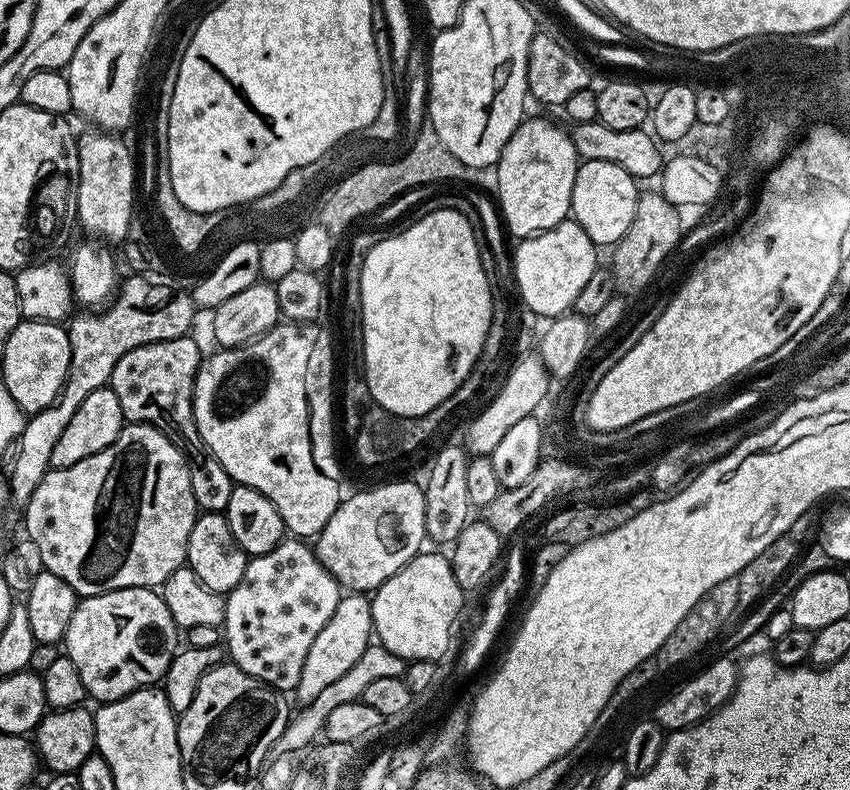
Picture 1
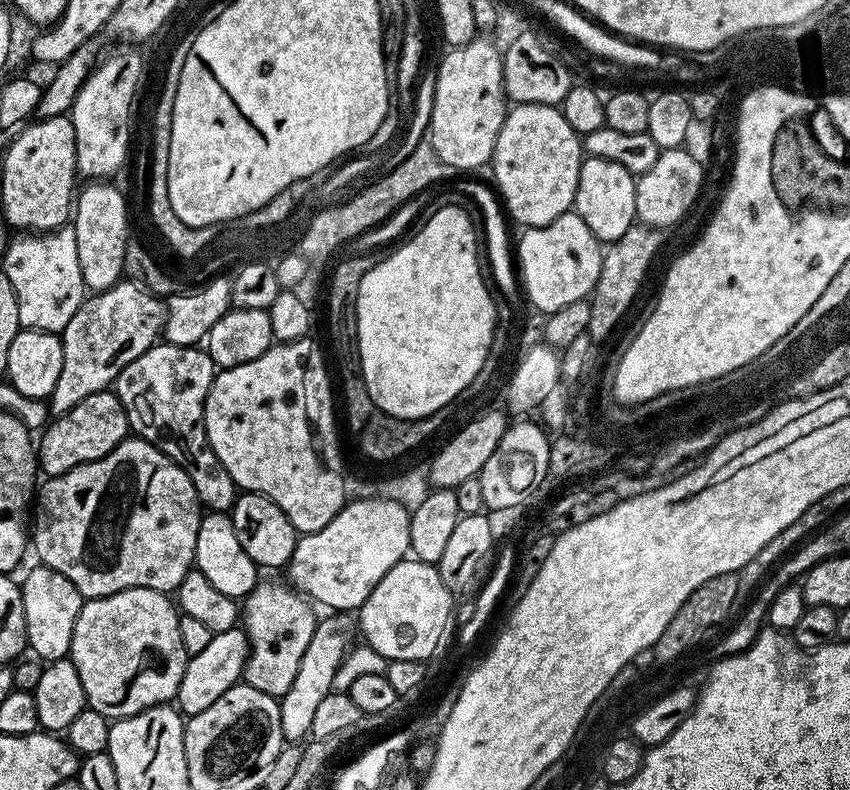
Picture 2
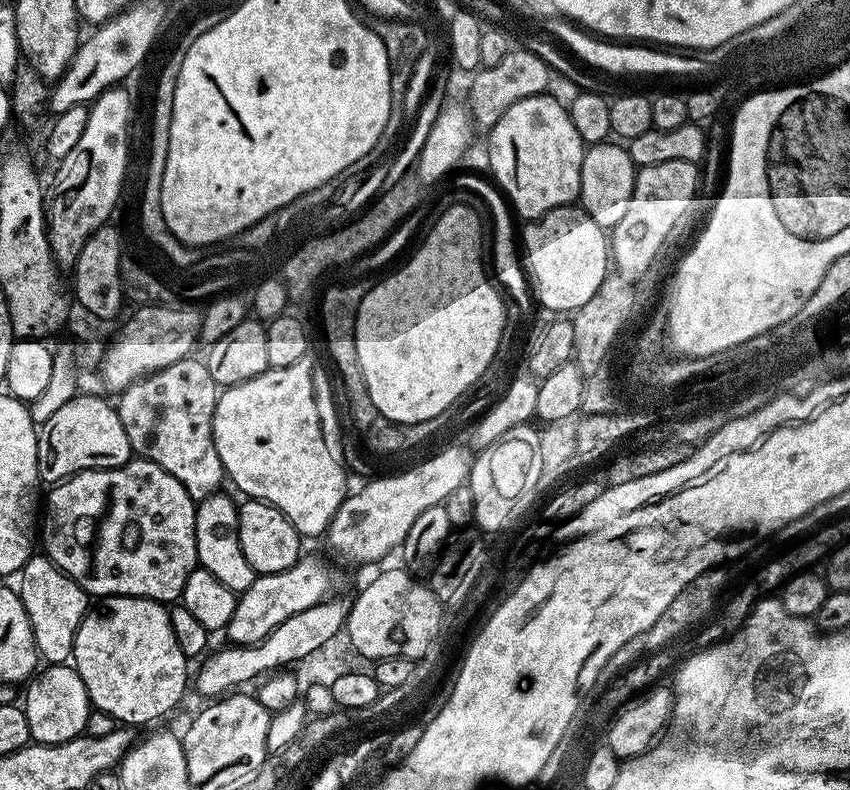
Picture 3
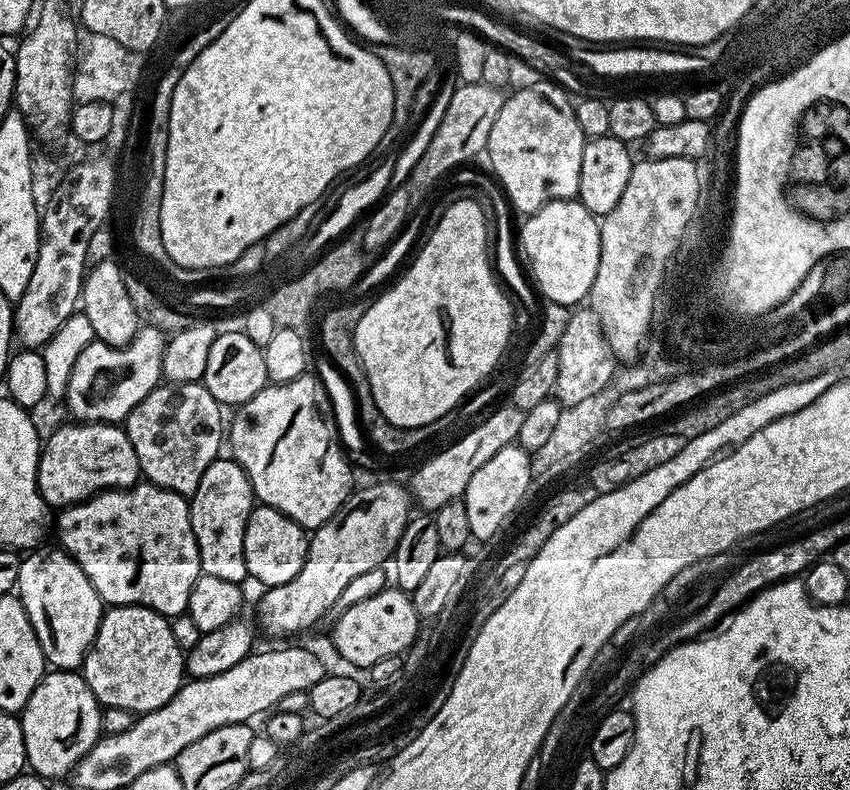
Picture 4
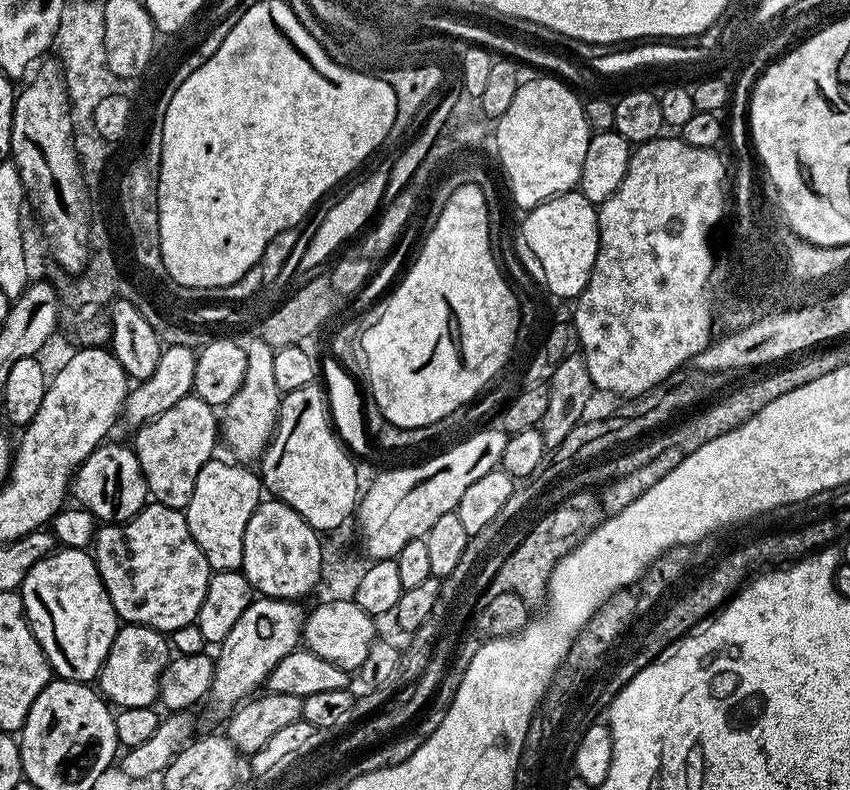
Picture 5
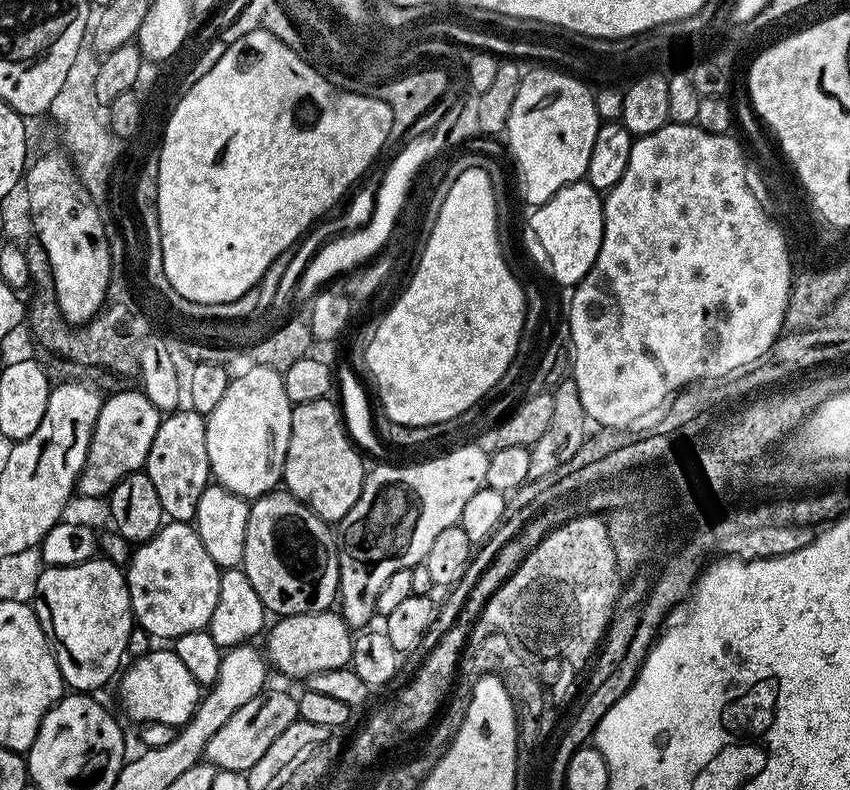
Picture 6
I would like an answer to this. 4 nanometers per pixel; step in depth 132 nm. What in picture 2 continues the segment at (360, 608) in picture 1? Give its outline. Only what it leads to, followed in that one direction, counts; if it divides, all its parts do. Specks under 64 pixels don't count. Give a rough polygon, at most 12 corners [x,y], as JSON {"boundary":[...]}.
{"boundary":[[349,613],[317,623],[290,690],[282,732],[297,743],[333,691],[358,632]]}

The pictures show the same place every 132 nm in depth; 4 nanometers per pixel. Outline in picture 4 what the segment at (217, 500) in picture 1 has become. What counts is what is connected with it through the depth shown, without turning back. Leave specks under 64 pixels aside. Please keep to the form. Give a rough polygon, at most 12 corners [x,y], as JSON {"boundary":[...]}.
{"boundary":[[164,382],[122,421],[143,479],[192,497],[226,440],[202,382]]}

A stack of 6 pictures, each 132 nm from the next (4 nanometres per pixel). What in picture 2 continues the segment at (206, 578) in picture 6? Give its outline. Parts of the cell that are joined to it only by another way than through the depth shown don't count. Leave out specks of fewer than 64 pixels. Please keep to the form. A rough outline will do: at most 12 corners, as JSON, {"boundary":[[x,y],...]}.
{"boundary":[[150,442],[39,485],[30,544],[85,598],[172,594],[202,505]]}

